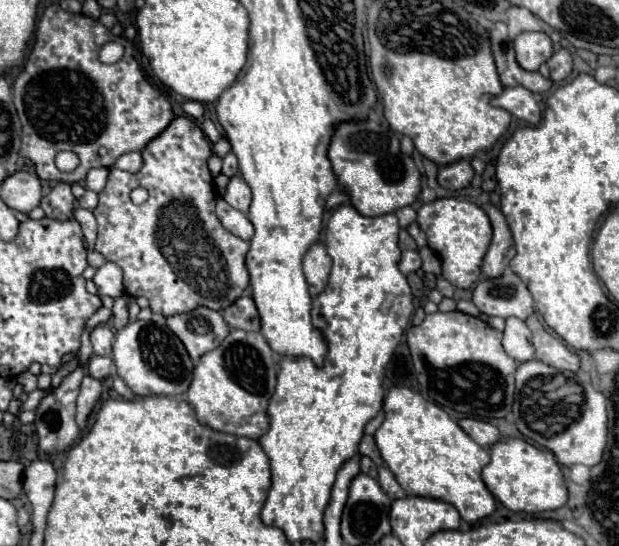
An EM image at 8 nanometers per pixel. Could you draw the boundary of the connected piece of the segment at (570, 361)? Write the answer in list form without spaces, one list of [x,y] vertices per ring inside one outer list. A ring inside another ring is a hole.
[[[531,315],[527,319],[527,327],[533,333],[533,343],[535,343],[535,349],[537,349],[535,357],[539,361],[547,363],[549,367],[555,367],[557,371],[573,371],[573,373],[577,373],[579,357],[573,351],[569,351],[557,337],[549,335],[535,315]]]

